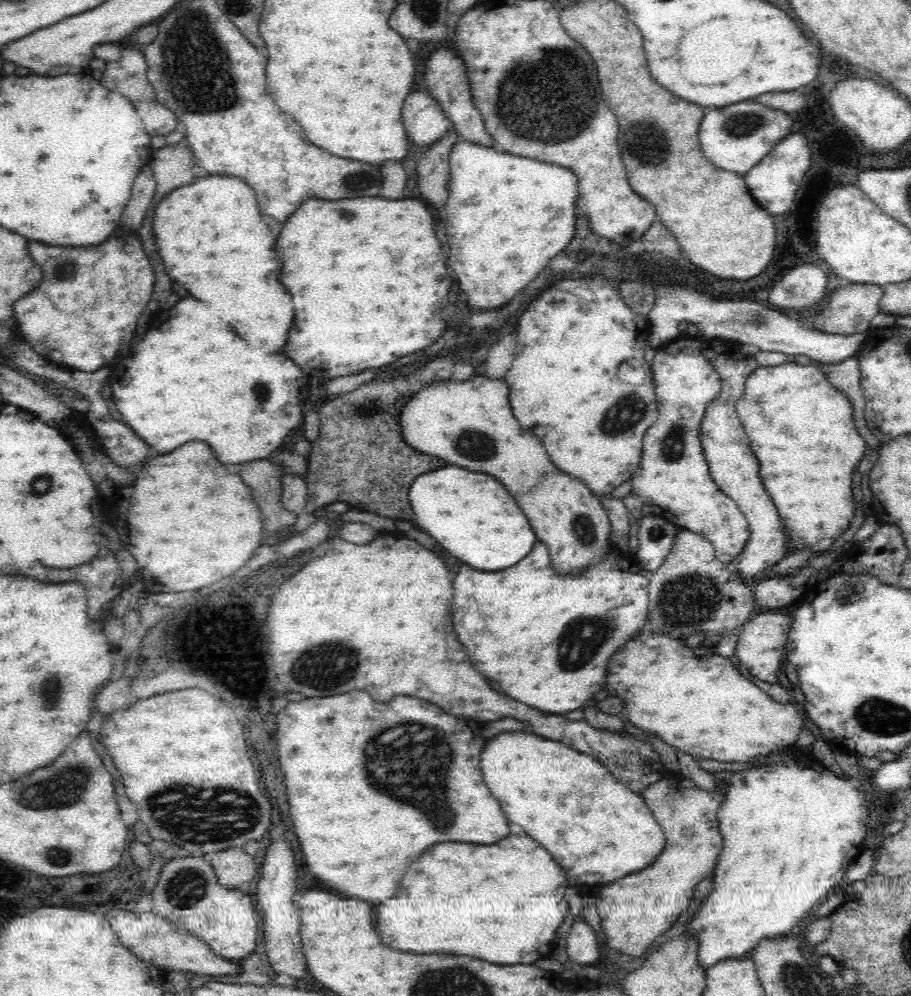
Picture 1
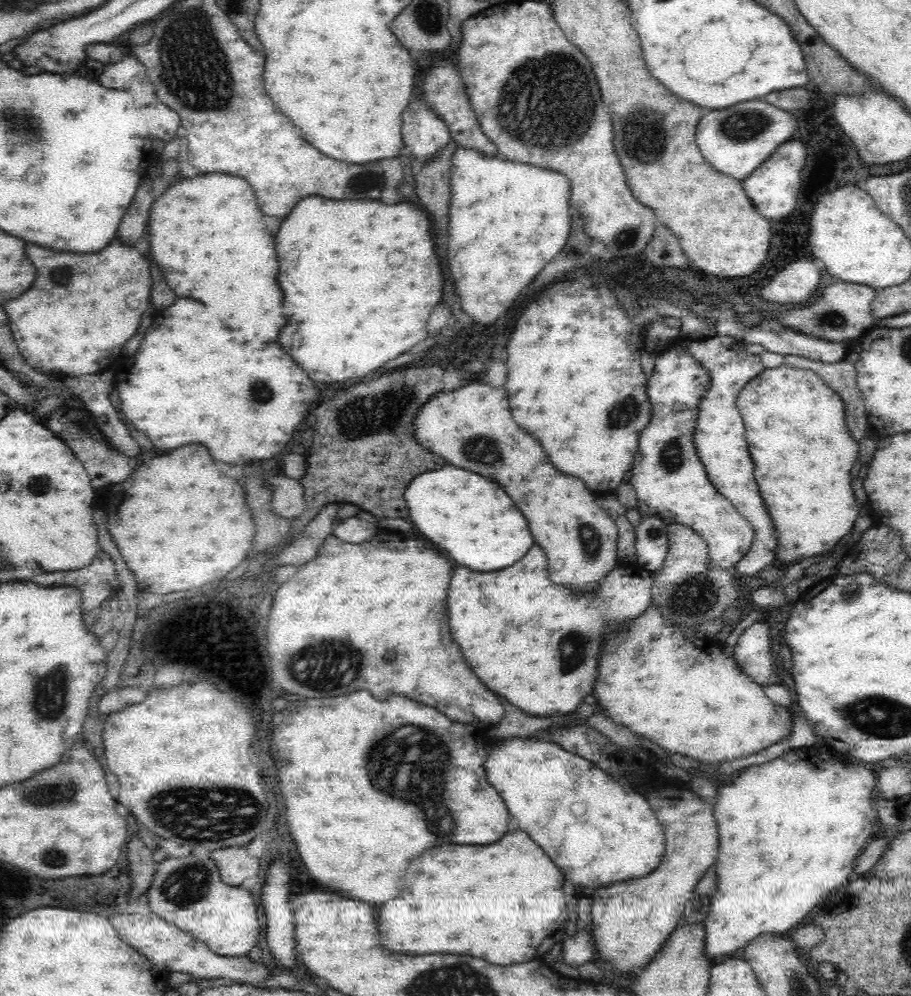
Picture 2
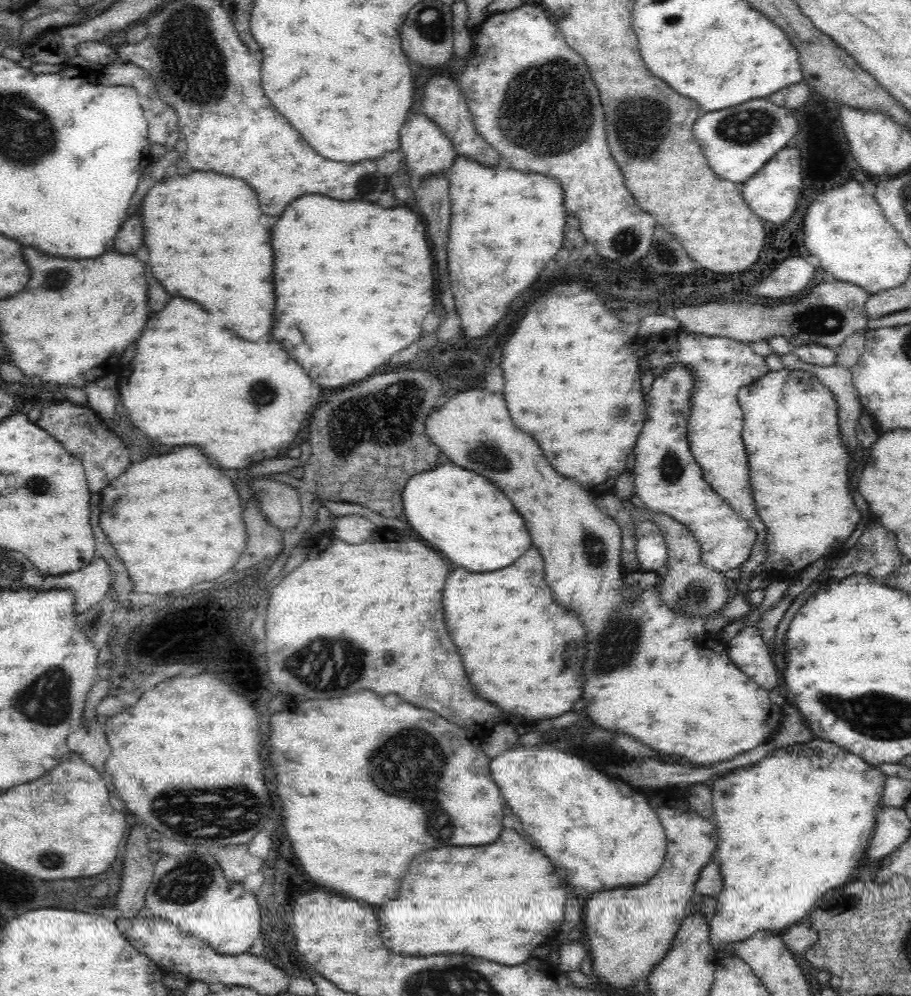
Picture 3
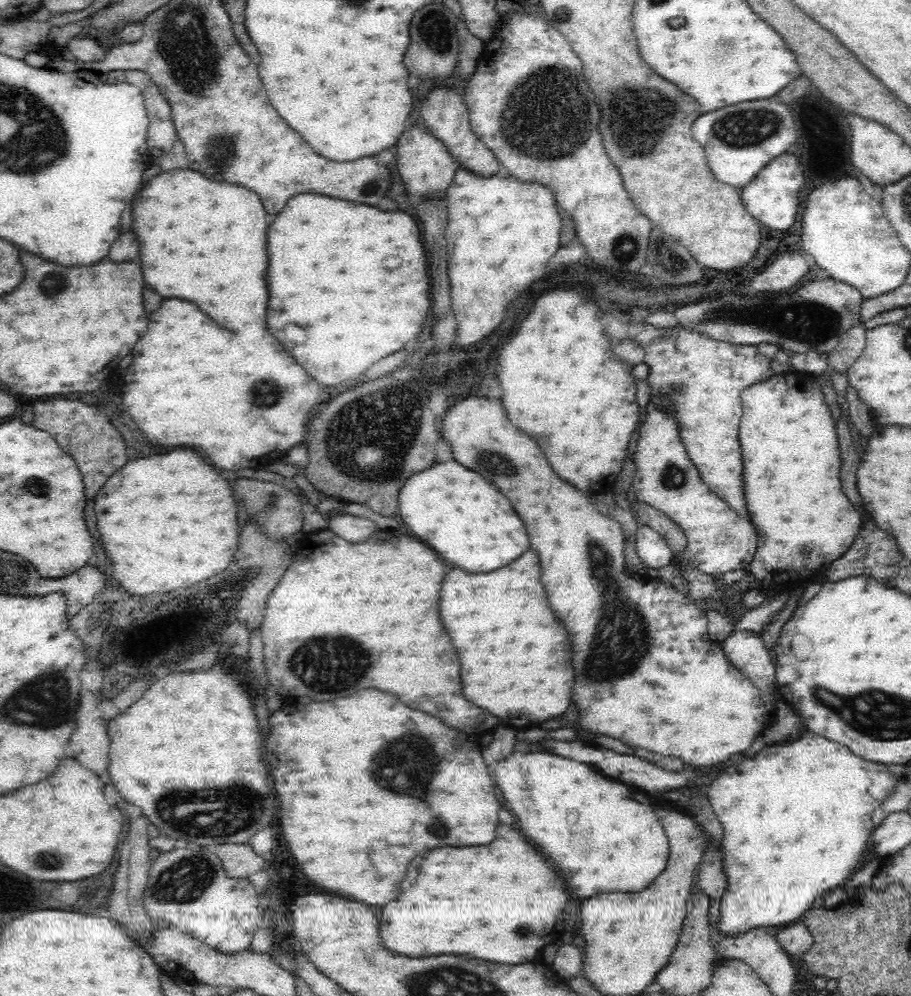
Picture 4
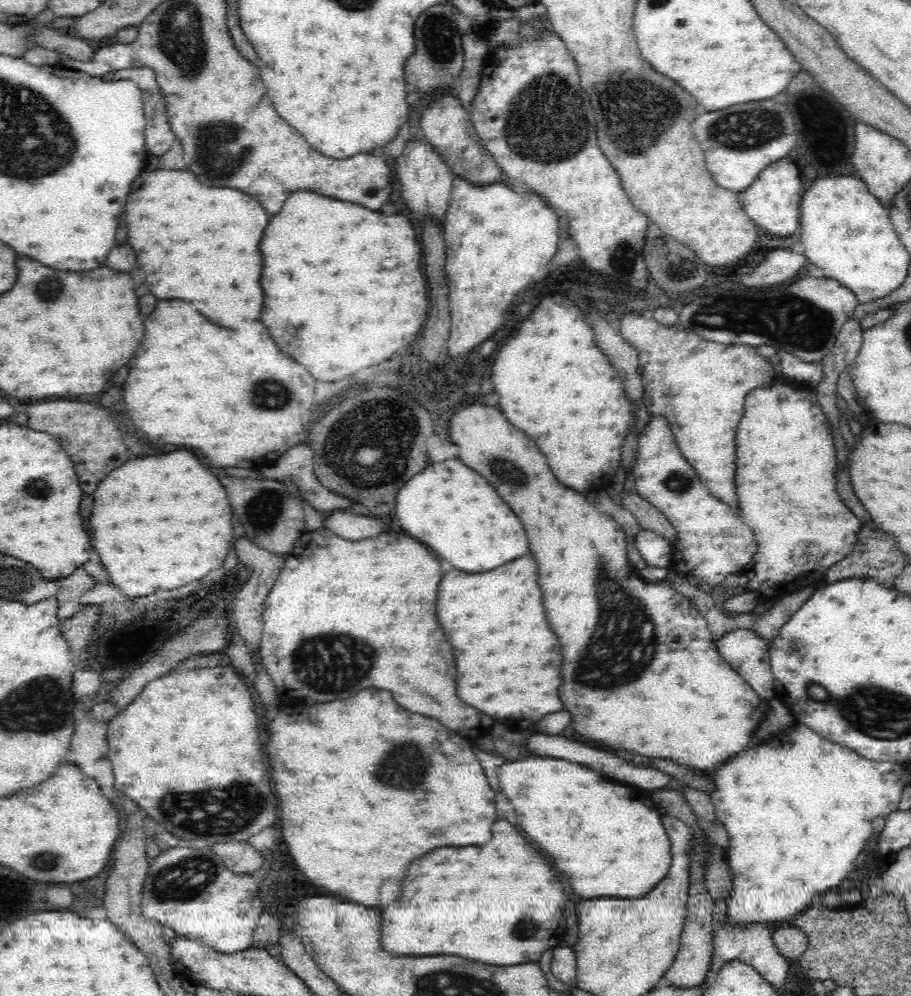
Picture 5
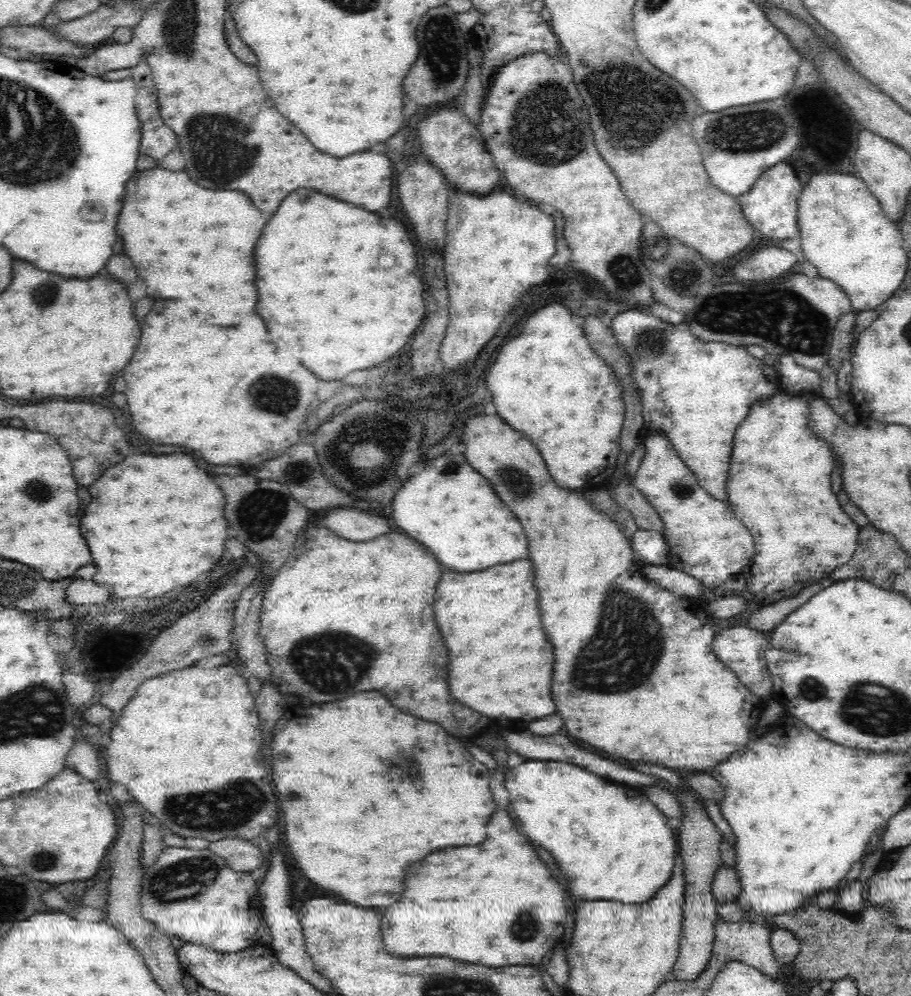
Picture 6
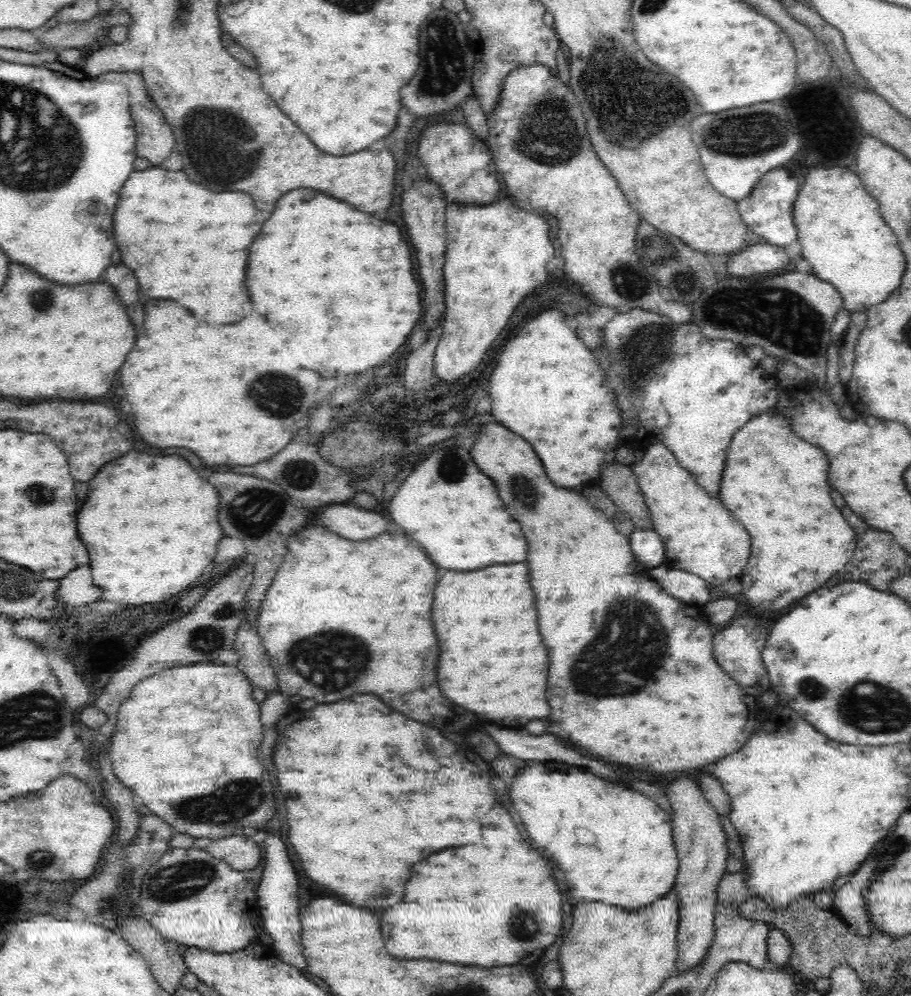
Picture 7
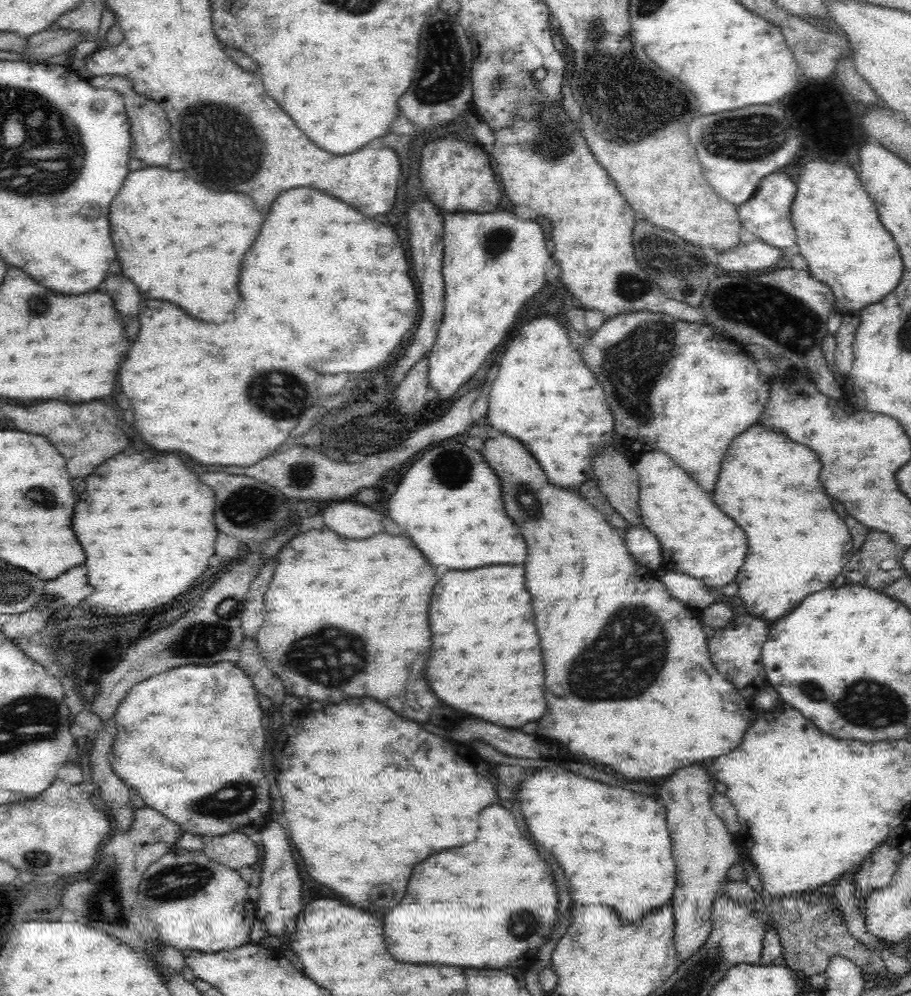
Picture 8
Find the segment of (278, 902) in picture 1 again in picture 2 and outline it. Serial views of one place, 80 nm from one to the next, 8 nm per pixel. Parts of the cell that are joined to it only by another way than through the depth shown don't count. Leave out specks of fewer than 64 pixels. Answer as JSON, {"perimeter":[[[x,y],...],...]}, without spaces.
{"perimeter":[[[276,858],[270,864],[270,868],[266,872],[266,884],[261,888],[260,898],[264,908],[264,916],[266,917],[266,940],[264,941],[268,946],[268,951],[270,951],[272,959],[278,968],[292,972],[300,965],[300,960],[295,950],[297,942],[295,941],[294,911],[291,904],[288,904],[288,898],[290,898],[290,876],[288,876],[288,870],[282,864],[280,858]]]}

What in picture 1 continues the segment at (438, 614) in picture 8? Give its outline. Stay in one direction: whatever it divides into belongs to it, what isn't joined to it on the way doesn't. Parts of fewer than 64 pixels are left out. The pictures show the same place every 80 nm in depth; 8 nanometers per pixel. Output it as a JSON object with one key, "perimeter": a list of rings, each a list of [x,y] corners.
{"perimeter":[[[536,542],[534,550],[516,566],[496,572],[496,574],[484,574],[478,570],[472,570],[470,566],[462,566],[458,576],[454,578],[454,632],[458,634],[458,640],[464,644],[464,650],[470,654],[474,668],[484,674],[488,680],[494,680],[500,684],[500,690],[506,692],[510,698],[528,704],[540,712],[550,712],[550,714],[562,714],[566,712],[568,716],[574,716],[586,705],[594,702],[588,702],[596,692],[600,692],[606,684],[606,666],[608,660],[626,644],[630,642],[630,638],[636,638],[644,624],[646,624],[649,609],[649,582],[652,572],[644,570],[636,556],[630,554],[620,554],[619,550],[614,550],[612,546],[606,548],[606,558],[602,558],[600,562],[596,562],[594,566],[586,566],[582,574],[578,576],[558,576],[552,566],[550,566],[550,552],[548,546],[544,542]]]}

